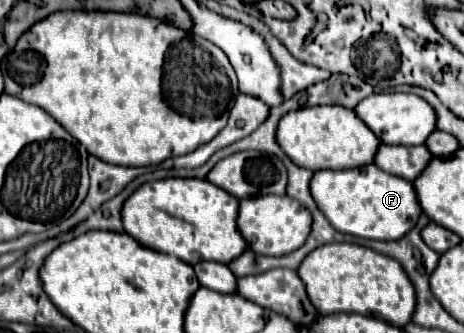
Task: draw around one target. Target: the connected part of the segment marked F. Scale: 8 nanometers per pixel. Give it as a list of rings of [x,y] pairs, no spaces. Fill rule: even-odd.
[[[366,164],[352,170],[318,170],[310,186],[322,214],[336,230],[344,234],[370,240],[400,240],[416,226],[422,214],[414,184],[380,170],[376,164]]]

